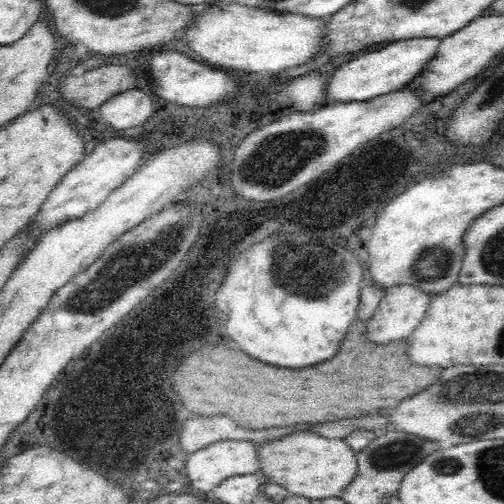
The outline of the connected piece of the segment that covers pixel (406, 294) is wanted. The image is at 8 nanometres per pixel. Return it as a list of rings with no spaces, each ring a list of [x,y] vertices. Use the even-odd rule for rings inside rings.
[[[408,284],[390,290],[365,324],[365,337],[376,344],[407,339],[420,324],[431,301],[431,294]]]

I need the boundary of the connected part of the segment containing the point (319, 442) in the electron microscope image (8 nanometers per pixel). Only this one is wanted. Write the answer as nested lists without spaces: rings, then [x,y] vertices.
[[[298,430],[290,436],[267,443],[255,443],[259,468],[270,485],[286,488],[291,496],[322,500],[340,497],[352,482],[358,468],[356,453],[340,438],[324,438],[314,432]]]

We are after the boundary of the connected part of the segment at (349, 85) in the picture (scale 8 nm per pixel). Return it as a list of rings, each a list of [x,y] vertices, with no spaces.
[[[416,37],[394,41],[374,50],[366,50],[366,54],[358,54],[354,60],[342,64],[330,78],[326,94],[328,100],[338,102],[364,102],[372,100],[376,96],[382,96],[396,89],[406,89],[407,84],[412,82],[427,67],[428,62],[434,58],[439,38]]]

